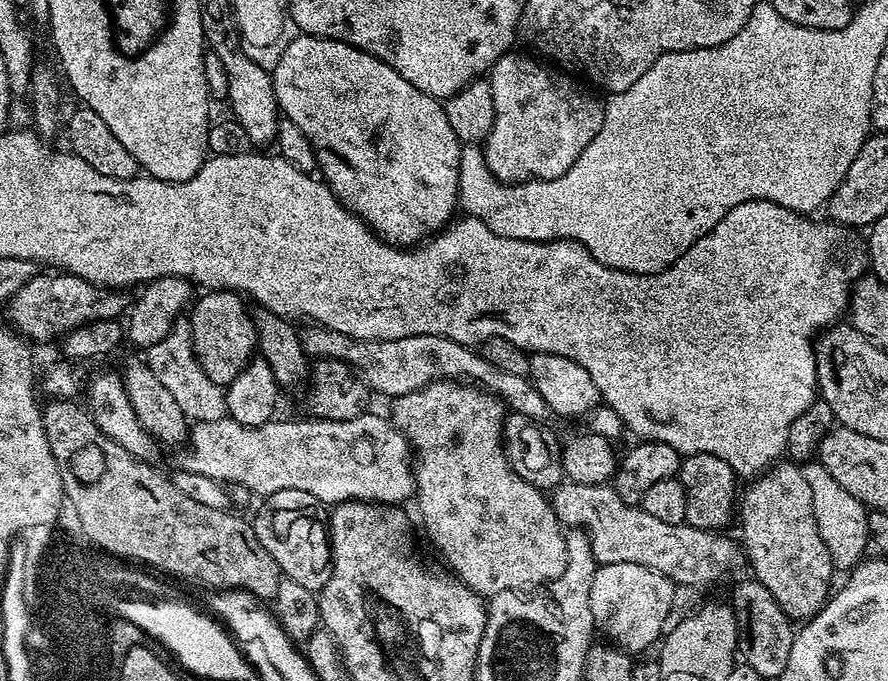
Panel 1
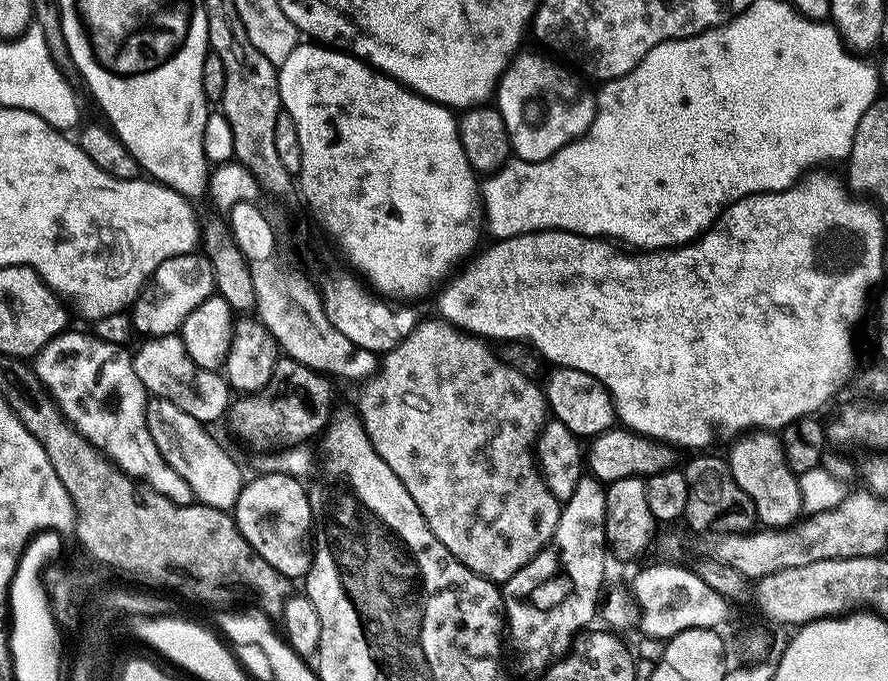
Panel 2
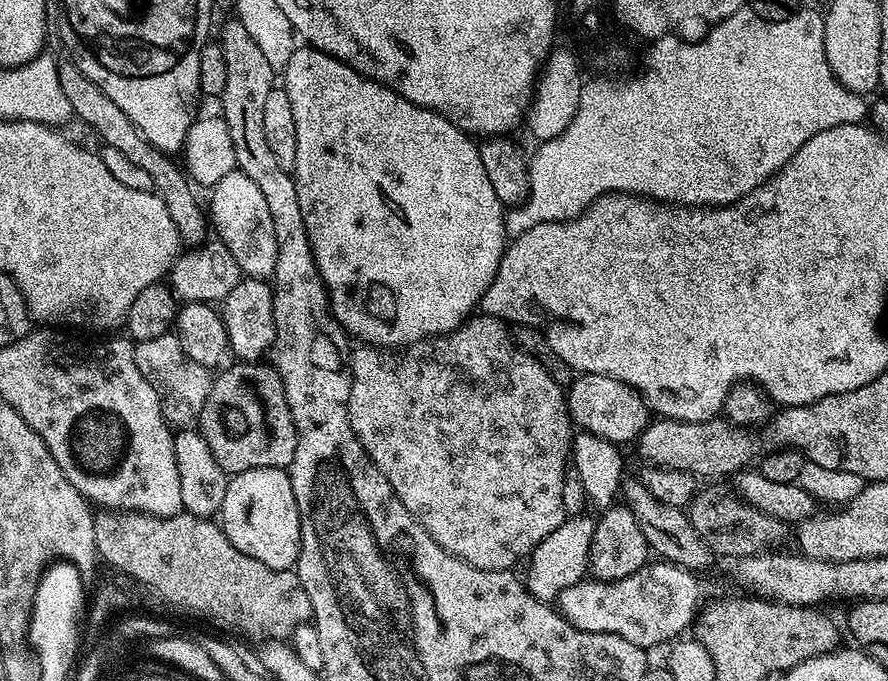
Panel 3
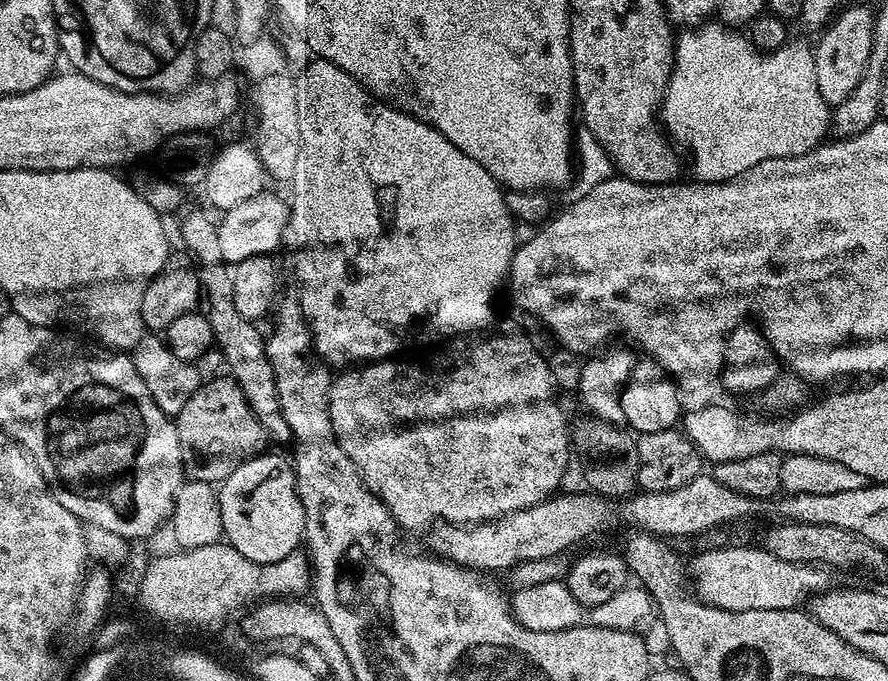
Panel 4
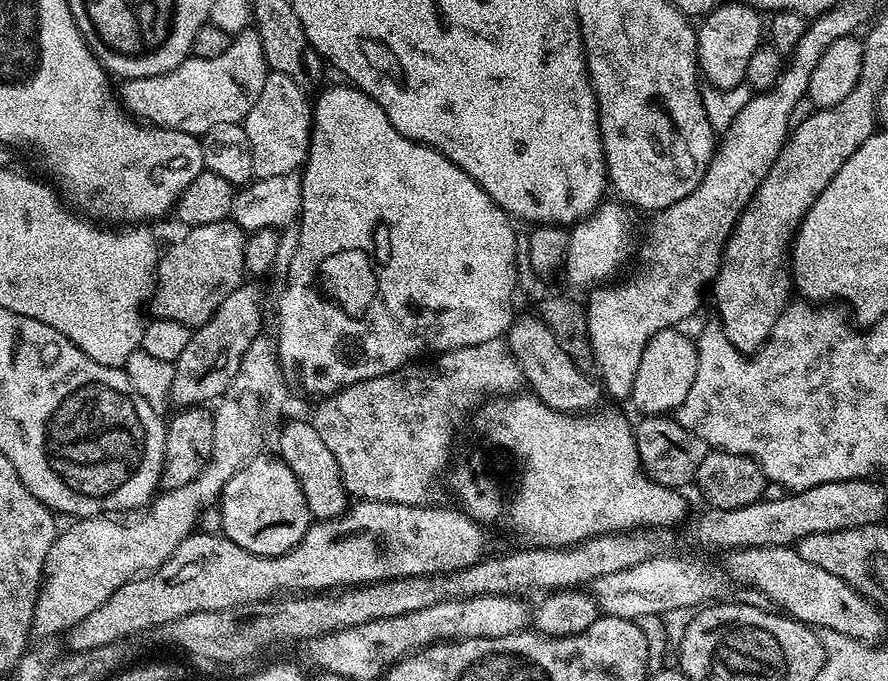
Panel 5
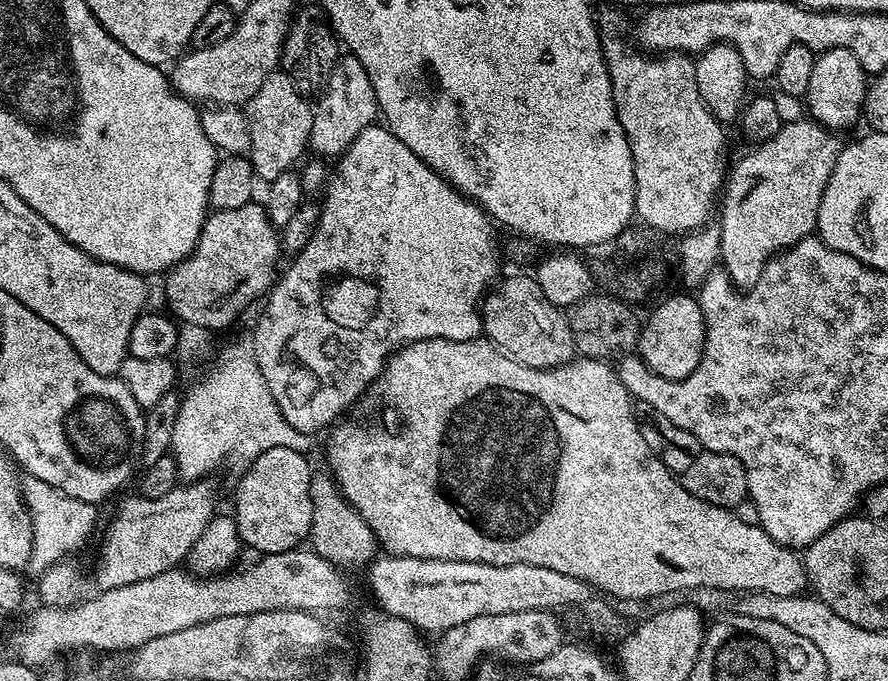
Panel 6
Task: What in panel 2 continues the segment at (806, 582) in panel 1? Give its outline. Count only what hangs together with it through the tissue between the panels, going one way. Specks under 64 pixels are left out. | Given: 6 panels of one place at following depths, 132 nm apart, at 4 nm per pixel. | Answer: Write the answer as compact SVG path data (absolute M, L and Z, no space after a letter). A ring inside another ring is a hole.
M749 430L733 439L730 447L732 449L726 452L726 459L728 462L728 469L732 472L734 482L738 482L738 486L742 486L742 490L746 490L746 494L754 502L754 510L756 511L756 519L764 528L788 528L791 524L795 524L797 520L801 519L803 513L802 496L799 493L799 482L796 473L790 470L790 466L786 462L786 454L784 453L784 443L780 441L779 435L772 430Z

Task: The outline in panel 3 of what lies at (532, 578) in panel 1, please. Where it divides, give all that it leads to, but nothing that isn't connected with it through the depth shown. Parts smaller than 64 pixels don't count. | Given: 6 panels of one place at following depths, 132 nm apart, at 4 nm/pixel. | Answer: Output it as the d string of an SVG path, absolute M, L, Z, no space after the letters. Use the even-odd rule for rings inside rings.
M473 314L454 331L444 336L427 336L413 344L405 344L402 348L381 348L379 346L356 346L347 357L348 371L352 374L350 382L350 398L348 399L348 417L350 426L362 442L366 454L382 470L386 482L398 494L402 506L410 510L413 518L419 522L452 556L456 556L462 562L466 562L475 568L482 570L494 570L495 572L507 572L515 569L520 559L531 557L532 551L542 543L566 518L562 506L562 486L564 476L570 471L570 457L572 454L572 437L574 425L571 416L568 415L568 401L565 389L552 377L547 367L543 368L541 361L531 352L525 352L517 348L513 333L505 321L497 316L487 314Z

